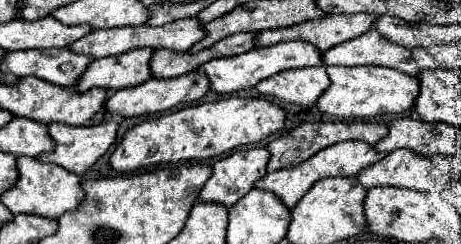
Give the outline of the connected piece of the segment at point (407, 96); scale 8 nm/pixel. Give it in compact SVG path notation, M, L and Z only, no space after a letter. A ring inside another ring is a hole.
M326 67L330 87L318 97L316 105L322 113L336 119L364 119L378 113L396 115L410 109L418 95L418 79L388 67Z

